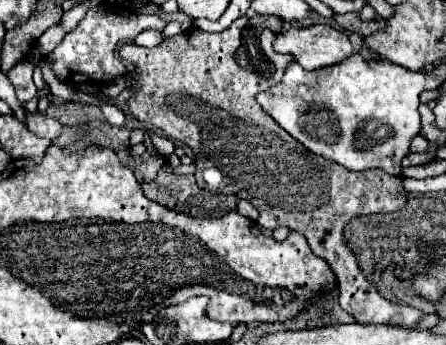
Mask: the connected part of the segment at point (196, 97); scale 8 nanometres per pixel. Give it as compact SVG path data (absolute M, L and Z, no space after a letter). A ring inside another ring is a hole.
M241 16L241 18L237 18L227 30L223 30L223 32L219 32L219 34L211 34L211 32L203 32L203 30L199 30L199 28L191 28L191 30L185 30L185 32L173 36L173 38L165 38L165 40L161 42L161 46L157 46L157 48L143 48L143 46L137 46L137 44L123 44L123 46L121 46L121 58L127 60L127 62L133 62L135 68L139 70L137 88L135 88L135 92L133 92L133 98L129 100L131 114L133 114L137 120L143 120L143 122L149 122L149 124L161 128L169 138L179 140L179 142L185 142L185 144L195 152L195 166L197 166L195 178L197 178L197 184L199 184L203 190L221 192L221 194L235 194L235 196L239 196L239 198L245 198L245 200L253 202L253 204L259 208L257 224L259 224L261 228L275 230L275 228L279 228L279 226L287 226L287 228L291 228L291 230L301 232L301 234L307 238L311 250L313 250L317 256L321 256L323 260L329 262L331 270L333 270L335 276L337 276L339 304L341 304L343 310L347 310L349 314L353 314L353 316L357 318L357 322L361 322L361 324L405 324L405 326L413 326L413 324L417 324L417 322L425 316L425 312L423 312L423 310L417 310L417 308L413 308L413 306L393 304L393 302L385 300L385 298L375 290L375 286L371 286L371 284L365 280L365 276L363 276L363 272L359 270L357 260L355 260L355 256L351 254L351 250L347 250L347 248L343 246L343 228L345 228L345 224L347 224L351 218L365 216L365 214L377 214L377 212L395 212L395 210L399 210L399 208L405 206L405 202L407 202L407 200L405 200L407 192L403 190L401 178L391 176L391 174L383 172L381 168L353 172L353 170L347 170L347 168L343 168L343 166L339 166L339 164L335 164L335 162L331 162L331 160L325 160L325 158L321 158L321 156L315 156L315 154L307 152L307 148L305 148L303 144L299 144L295 138L291 138L275 120L271 120L271 116L265 114L265 110L263 110L263 108L257 104L257 100L255 100L257 92L275 86L275 84L283 78L287 64L289 64L291 60L295 60L291 54L279 54L279 52L273 50L273 42L275 42L277 34L281 32L281 28L283 28L283 20L281 20L281 18L275 18L275 16L255 16L255 18L251 18L249 22L247 22L247 16ZM261 32L263 32L262 43L265 43L265 48L267 48L267 56L263 54L261 44L259 44Z

